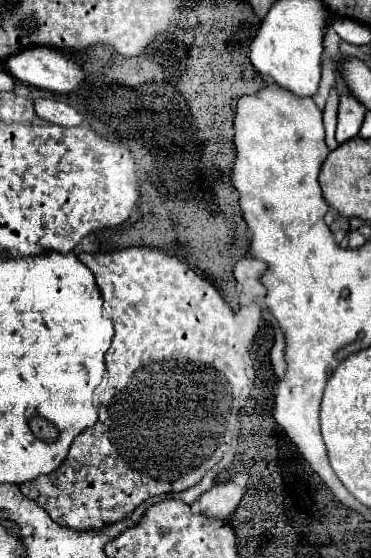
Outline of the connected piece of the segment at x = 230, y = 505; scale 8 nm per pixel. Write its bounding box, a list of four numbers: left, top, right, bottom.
[198,483,242,521]

